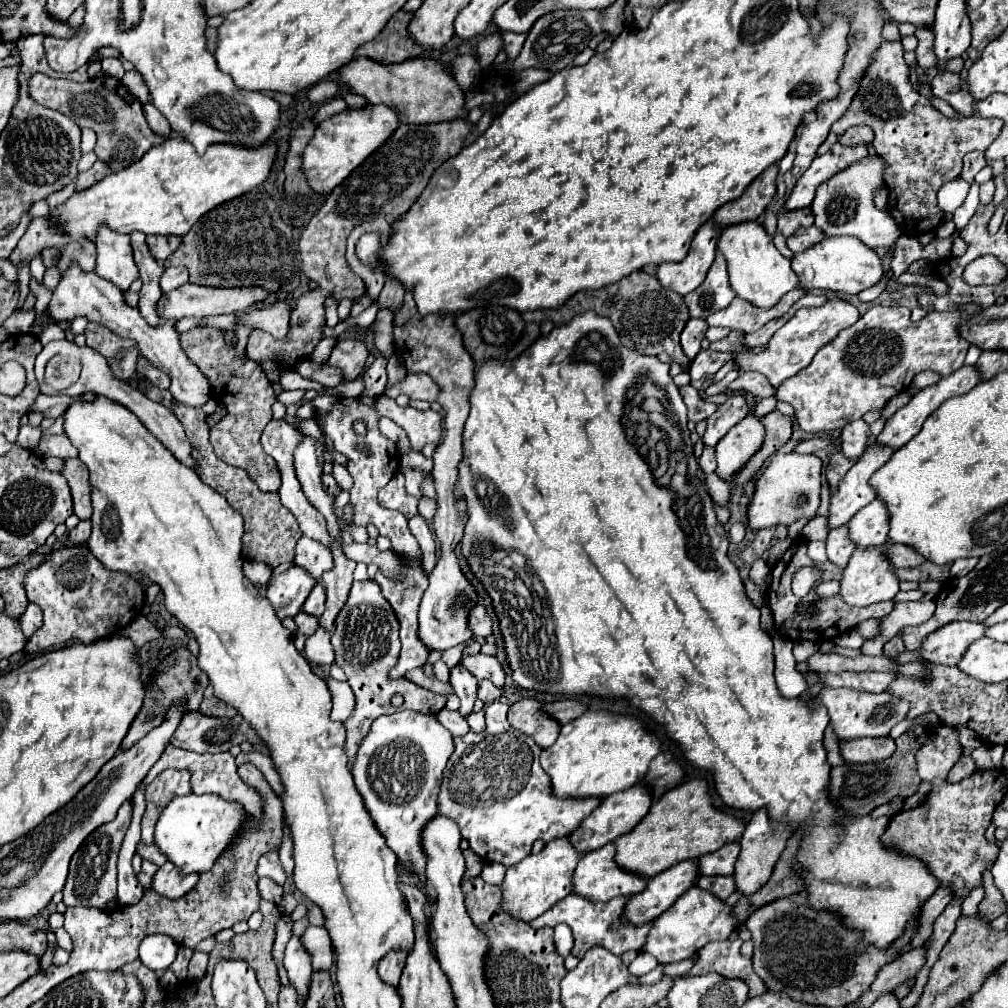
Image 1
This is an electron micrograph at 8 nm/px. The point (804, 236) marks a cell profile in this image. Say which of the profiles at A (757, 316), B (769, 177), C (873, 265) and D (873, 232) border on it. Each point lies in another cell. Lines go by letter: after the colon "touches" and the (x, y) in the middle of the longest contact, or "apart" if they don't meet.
A: apart
B: apart
C: touches (810, 245)
D: touches (820, 229)

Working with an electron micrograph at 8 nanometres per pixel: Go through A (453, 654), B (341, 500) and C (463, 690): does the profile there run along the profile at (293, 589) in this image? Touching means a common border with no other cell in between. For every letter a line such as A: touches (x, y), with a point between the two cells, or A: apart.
A: apart
B: apart
C: apart

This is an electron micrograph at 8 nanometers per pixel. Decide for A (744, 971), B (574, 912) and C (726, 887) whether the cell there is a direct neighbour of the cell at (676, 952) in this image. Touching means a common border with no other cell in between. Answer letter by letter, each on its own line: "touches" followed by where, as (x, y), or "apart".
A: touches (711, 941)
B: touches (647, 935)
C: touches (711, 891)

